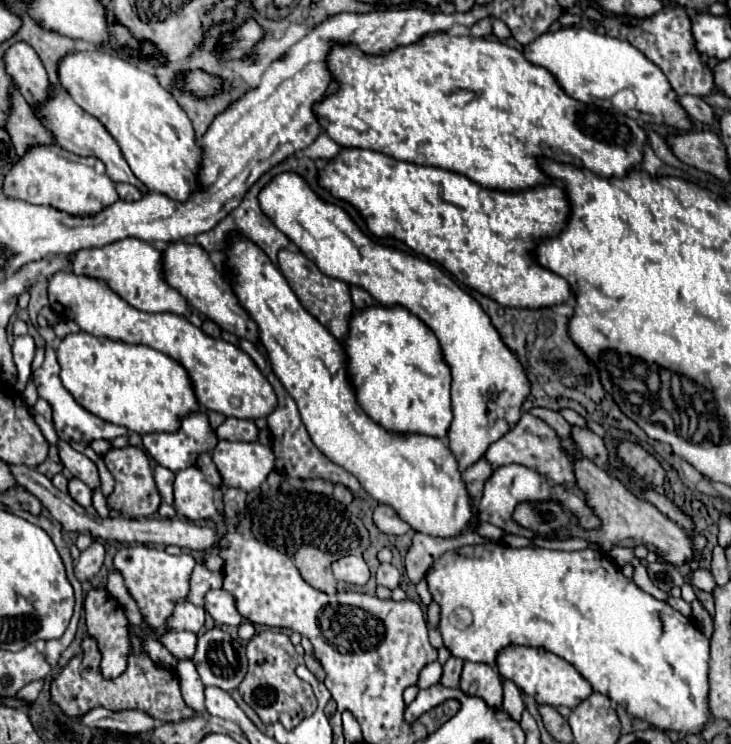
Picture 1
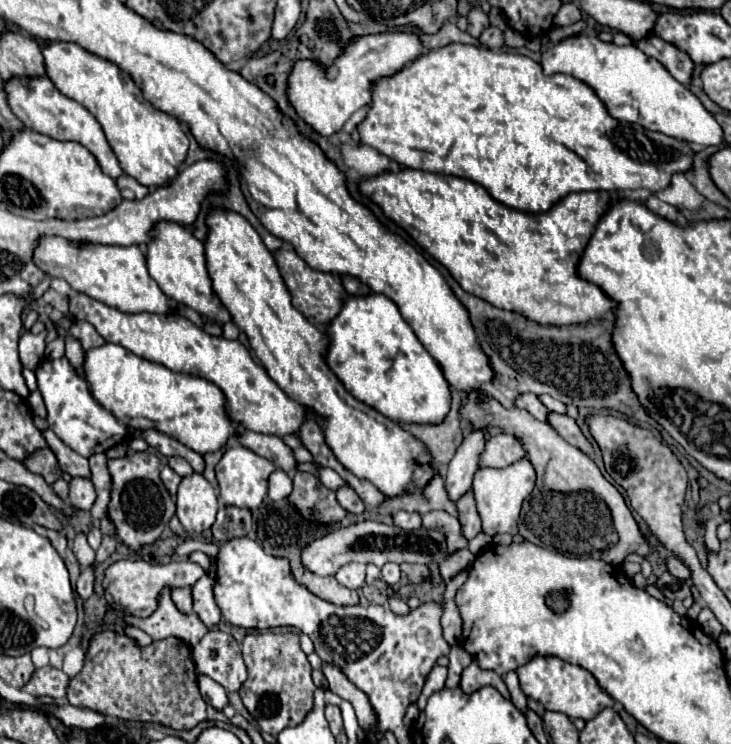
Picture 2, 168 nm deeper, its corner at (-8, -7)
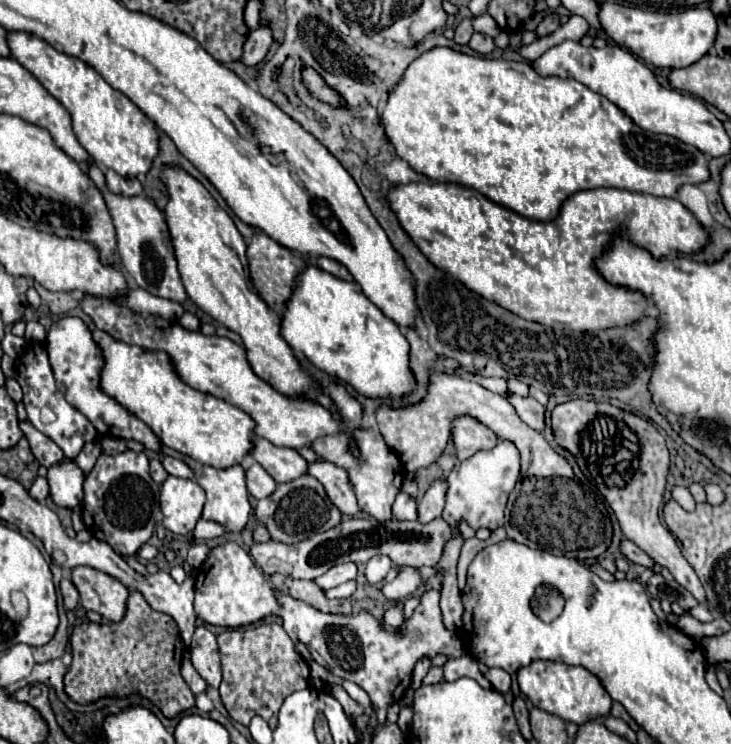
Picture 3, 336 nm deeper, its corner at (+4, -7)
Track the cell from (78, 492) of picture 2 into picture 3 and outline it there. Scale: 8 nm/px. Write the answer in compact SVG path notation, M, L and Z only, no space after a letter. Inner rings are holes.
M64 460L64 464L52 466L48 470L48 484L50 484L50 496L56 506L62 508L76 508L82 498L82 484L84 484L84 474L76 466L74 460Z

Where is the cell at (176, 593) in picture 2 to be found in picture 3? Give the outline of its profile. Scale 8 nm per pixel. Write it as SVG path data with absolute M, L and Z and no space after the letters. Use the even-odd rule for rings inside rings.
M130 592L128 602L128 612L122 622L102 626L94 622L84 622L74 628L70 636L74 660L64 676L64 692L78 704L92 704L100 698L128 698L130 694L140 694L148 698L154 706L158 706L166 718L176 718L178 714L196 706L194 694L180 676L184 642L180 638L178 626L172 616L152 610L140 592Z

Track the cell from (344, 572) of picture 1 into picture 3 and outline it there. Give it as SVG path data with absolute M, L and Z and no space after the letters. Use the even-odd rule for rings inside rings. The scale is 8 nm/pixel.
M340 564L340 566L330 568L324 576L316 578L316 582L328 590L328 588L336 588L352 578L356 578L356 564Z

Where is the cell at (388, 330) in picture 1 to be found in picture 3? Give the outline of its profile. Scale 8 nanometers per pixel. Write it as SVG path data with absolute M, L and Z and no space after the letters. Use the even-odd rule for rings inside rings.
M308 266L298 276L298 286L288 300L288 308L282 318L282 336L294 352L300 352L316 368L326 372L330 378L350 384L358 394L366 398L394 398L402 400L416 388L416 378L410 370L410 344L400 328L382 314L362 292L356 282L344 282L340 278L320 272L320 268Z

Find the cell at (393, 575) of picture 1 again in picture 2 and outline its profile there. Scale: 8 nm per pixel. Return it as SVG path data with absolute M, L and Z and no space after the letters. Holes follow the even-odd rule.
M394 562L384 564L384 566L382 566L382 580L384 580L386 584L390 584L390 586L398 584L398 580L400 580L400 566L394 564Z

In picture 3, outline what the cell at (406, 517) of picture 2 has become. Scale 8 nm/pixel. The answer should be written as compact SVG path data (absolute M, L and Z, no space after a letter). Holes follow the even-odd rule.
M400 492L396 496L396 502L392 506L392 520L416 520L418 518L418 512L416 512L416 502L406 494L406 492Z

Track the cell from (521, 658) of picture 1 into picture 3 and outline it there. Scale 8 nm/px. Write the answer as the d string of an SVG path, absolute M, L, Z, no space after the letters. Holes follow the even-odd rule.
M536 660L528 666L522 666L516 676L518 676L520 690L532 700L536 708L546 710L554 716L560 716L566 722L584 724L592 718L600 718L610 712L612 698L608 696L600 680L582 666L568 666L562 662Z

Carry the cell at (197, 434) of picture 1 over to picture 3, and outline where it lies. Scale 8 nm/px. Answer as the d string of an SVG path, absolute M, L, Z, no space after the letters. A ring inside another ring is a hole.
M164 456L164 458L162 458L162 464L164 464L166 472L172 474L172 476L178 476L178 478L192 478L192 470L190 470L182 460Z

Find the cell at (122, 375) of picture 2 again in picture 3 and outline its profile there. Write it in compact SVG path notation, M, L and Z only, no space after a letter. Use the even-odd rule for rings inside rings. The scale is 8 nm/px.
M96 330L92 336L104 354L104 368L100 374L102 392L108 394L110 398L114 398L118 404L122 404L128 412L138 416L142 422L146 422L152 428L152 432L162 440L162 444L166 444L168 448L174 448L202 464L212 464L214 468L228 468L228 464L242 462L242 458L248 454L248 448L252 448L252 436L254 436L254 432L252 432L254 420L246 412L242 412L240 408L236 408L212 394L204 394L200 390L190 388L188 384L184 384L176 376L176 372L164 352L144 352L138 346L130 346L130 344L114 340L112 336L108 336L102 330Z

